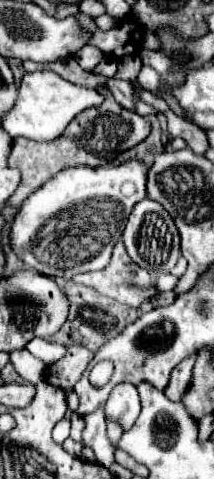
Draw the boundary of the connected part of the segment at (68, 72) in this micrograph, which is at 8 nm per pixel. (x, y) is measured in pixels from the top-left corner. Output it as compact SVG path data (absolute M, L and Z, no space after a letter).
M75 58L59 60L59 62L53 62L53 64L43 64L41 70L53 70L53 72L57 72L59 76L63 76L65 80L69 80L69 82L73 82L73 84L85 84L87 88L93 88L95 82L105 82L103 76L93 76L93 74L85 72L85 70L75 62Z

